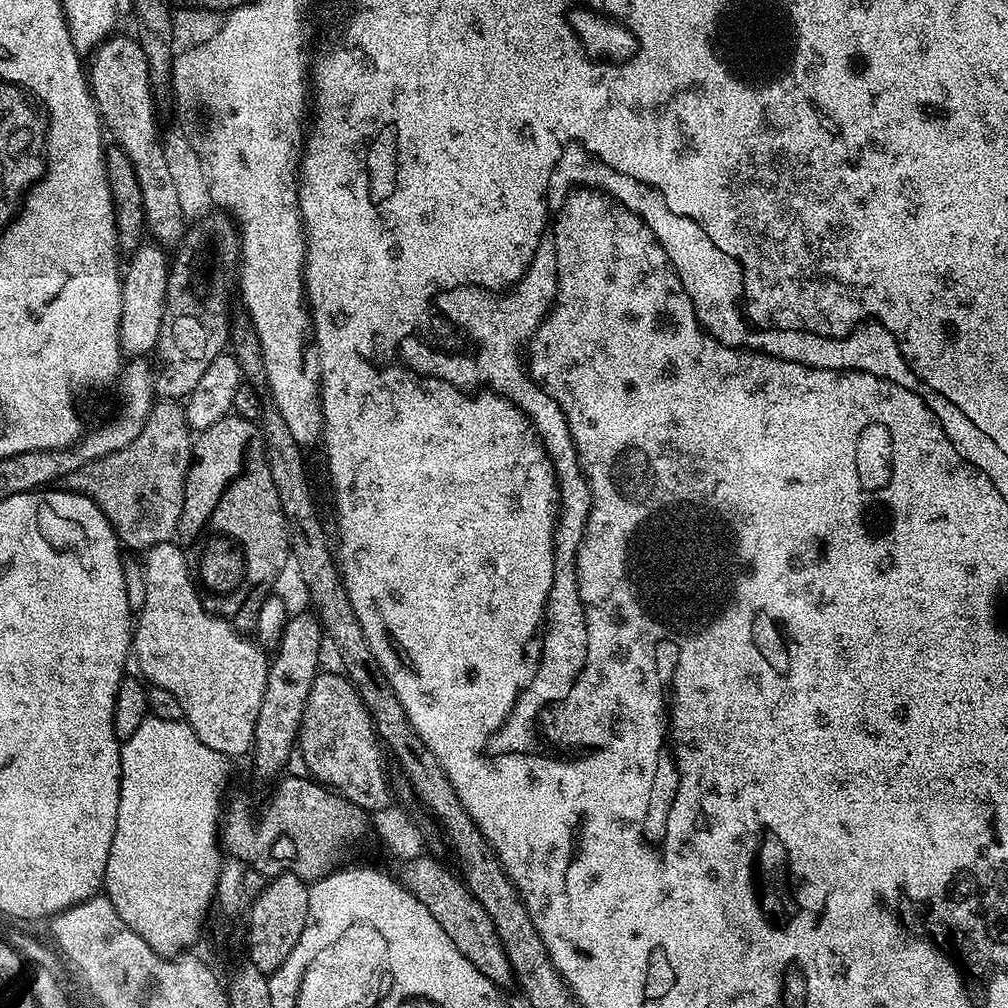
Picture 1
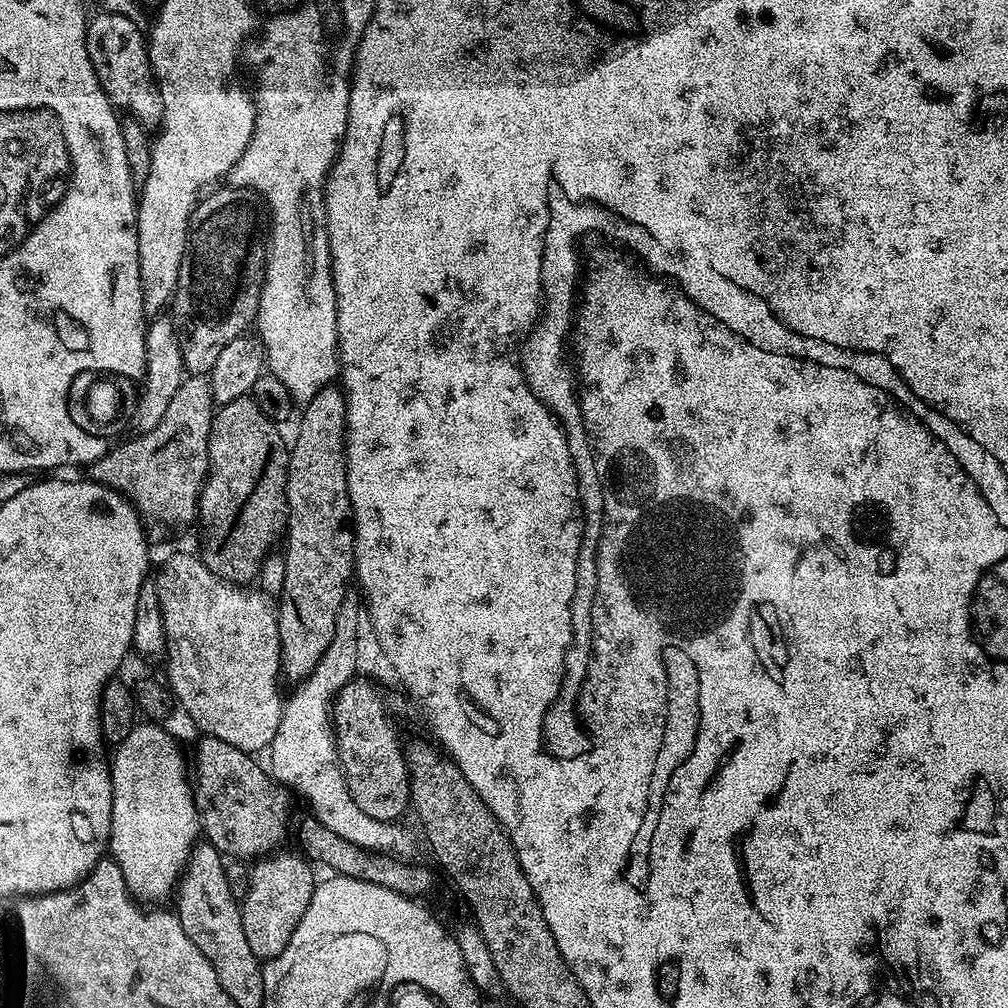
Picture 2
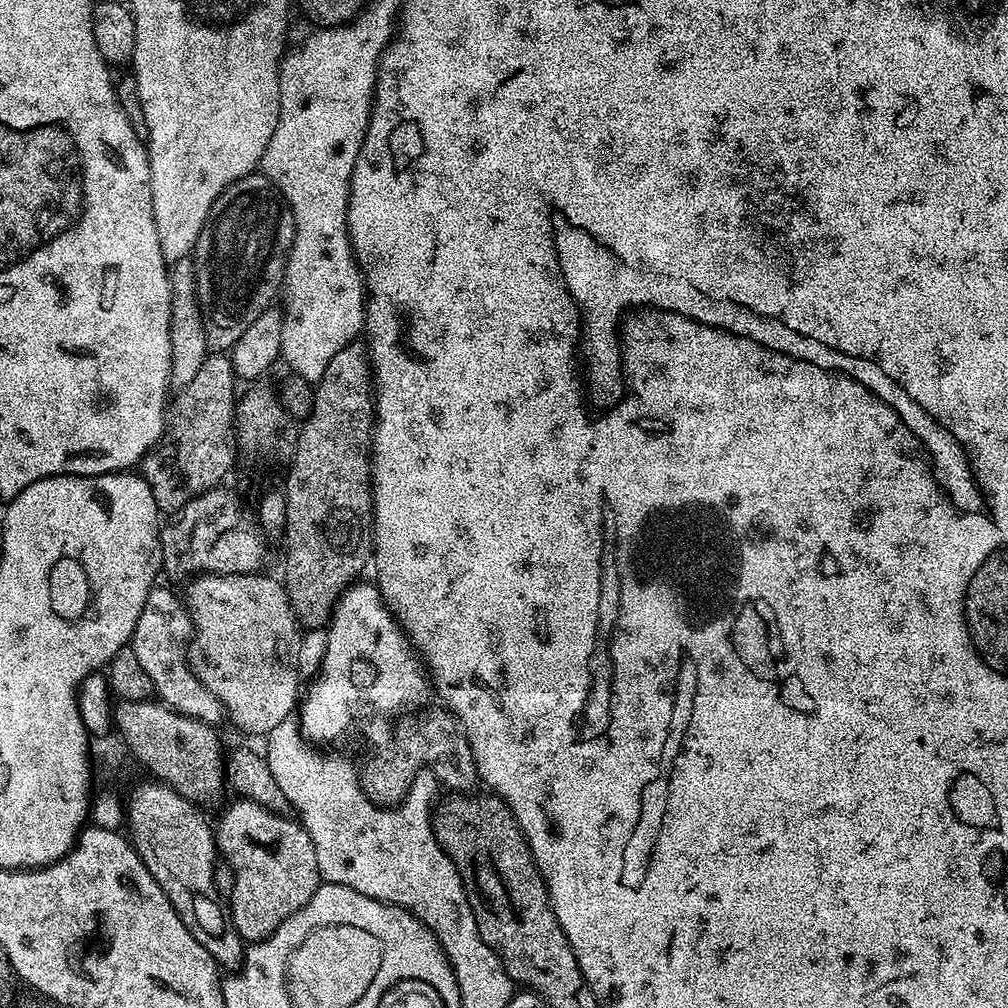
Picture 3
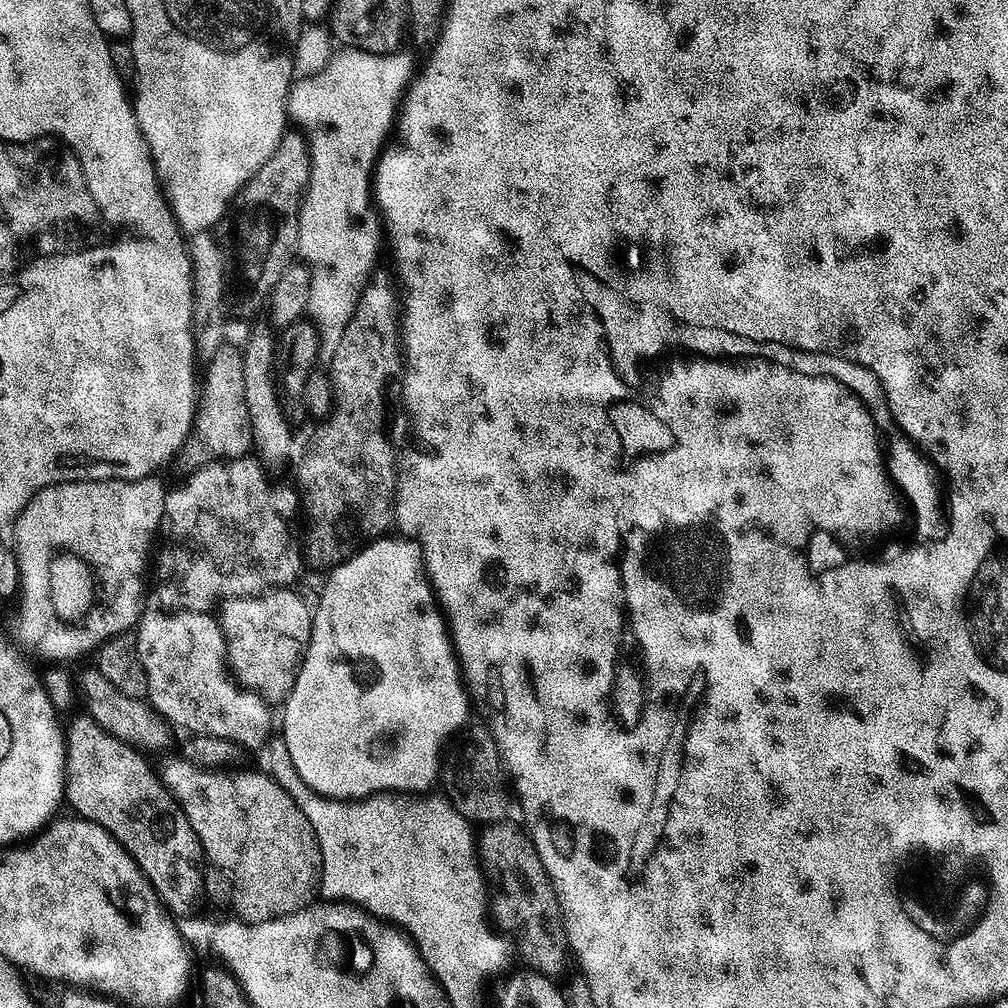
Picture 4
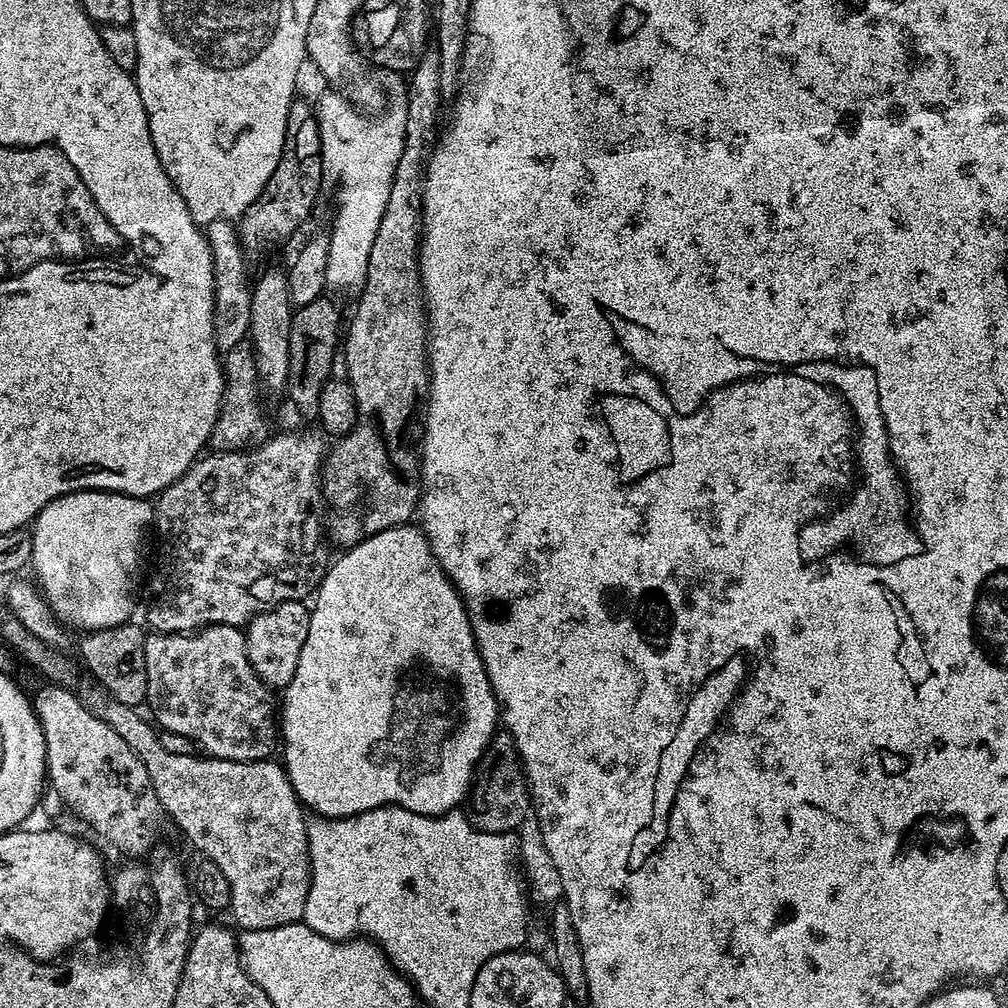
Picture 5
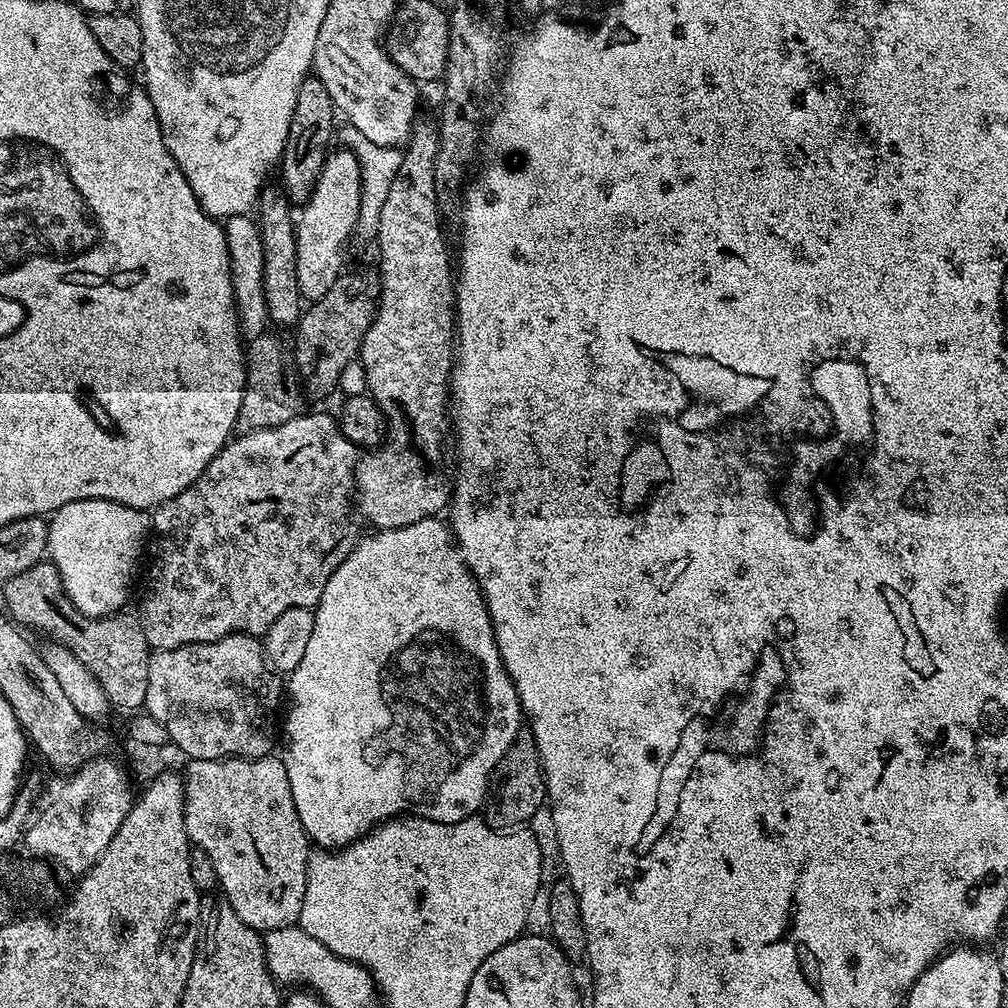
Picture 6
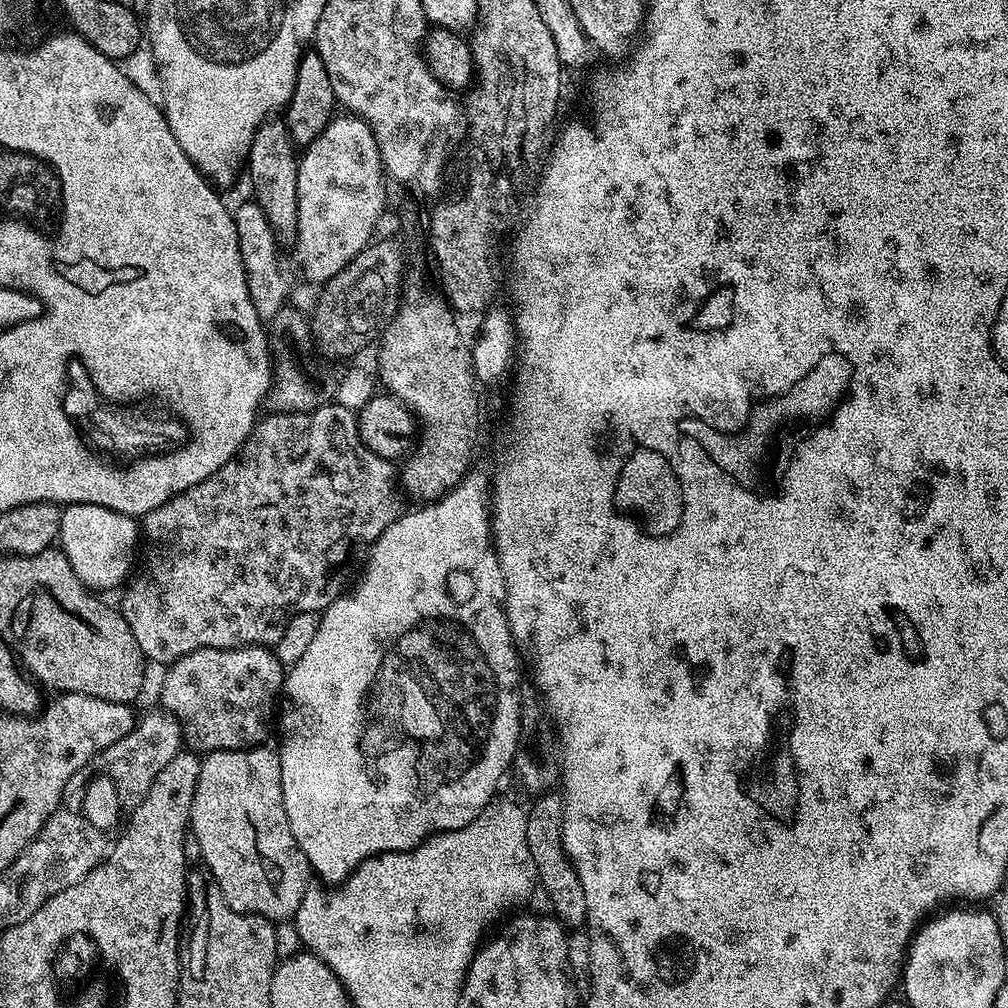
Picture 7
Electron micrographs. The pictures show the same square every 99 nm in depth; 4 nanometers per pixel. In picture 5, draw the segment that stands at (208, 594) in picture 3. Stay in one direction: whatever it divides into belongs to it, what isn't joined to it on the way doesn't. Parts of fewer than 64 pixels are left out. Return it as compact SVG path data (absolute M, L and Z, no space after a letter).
M299 600L286 601L268 612L258 613L246 624L248 657L257 676L273 690L283 690L298 670L298 658L308 633L309 605Z

